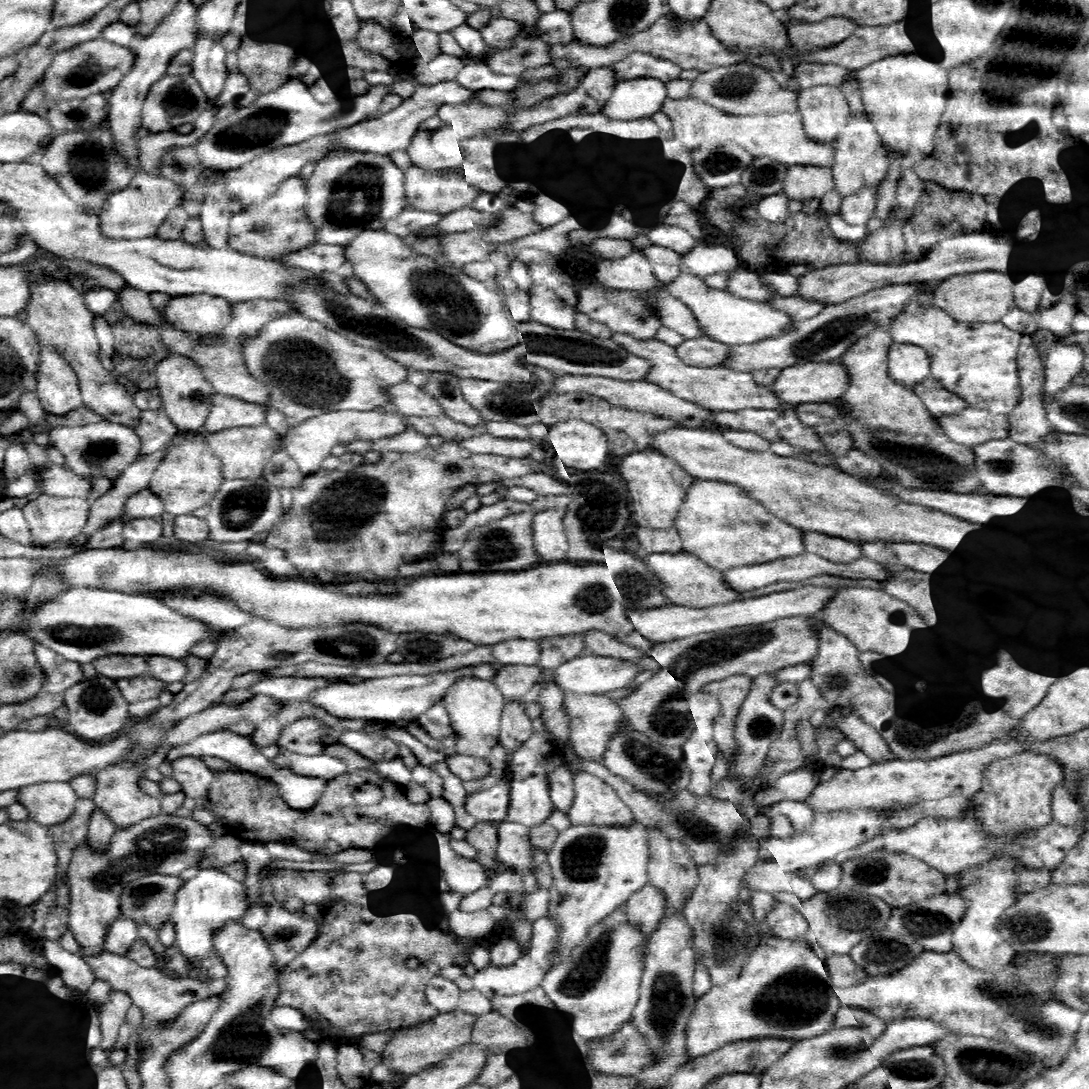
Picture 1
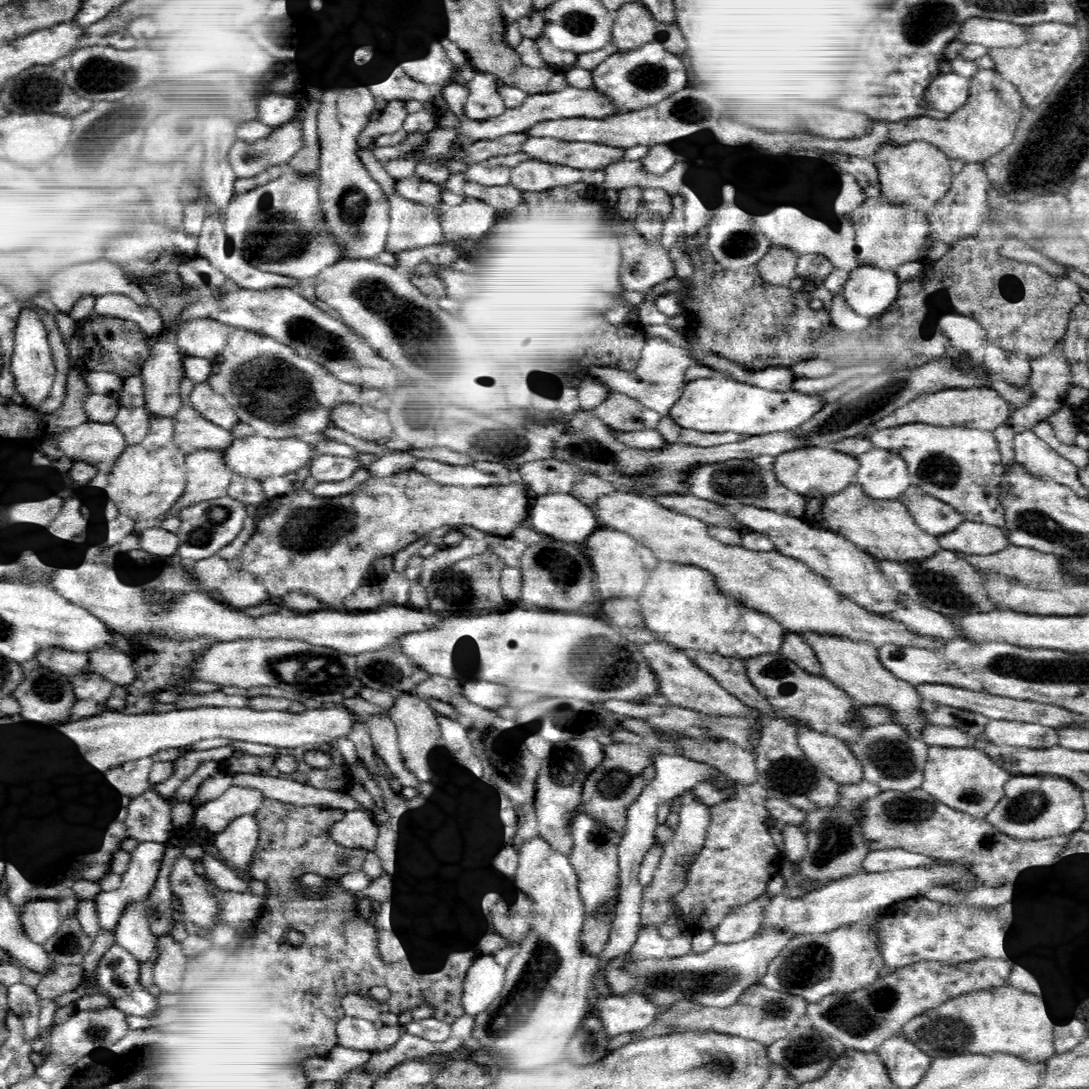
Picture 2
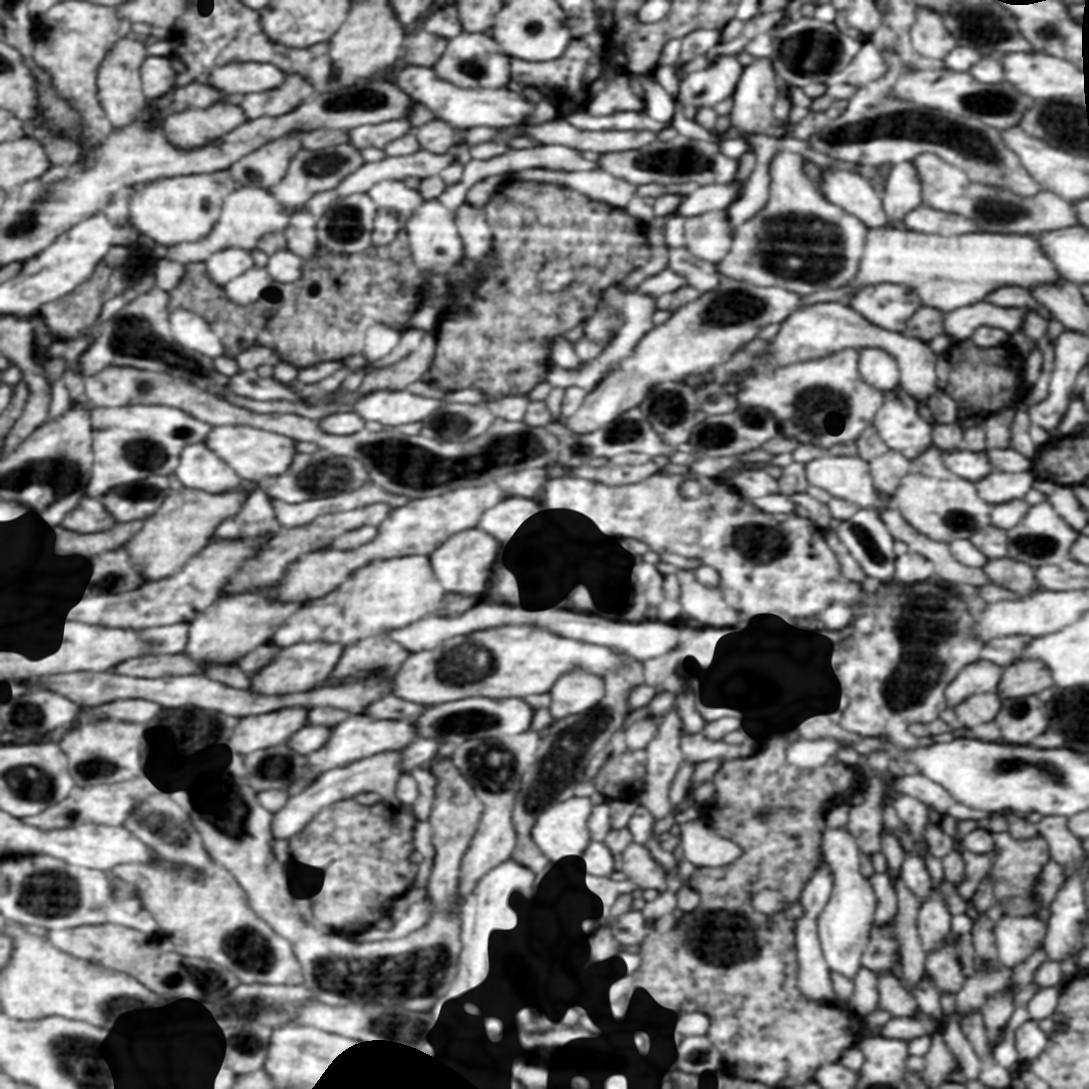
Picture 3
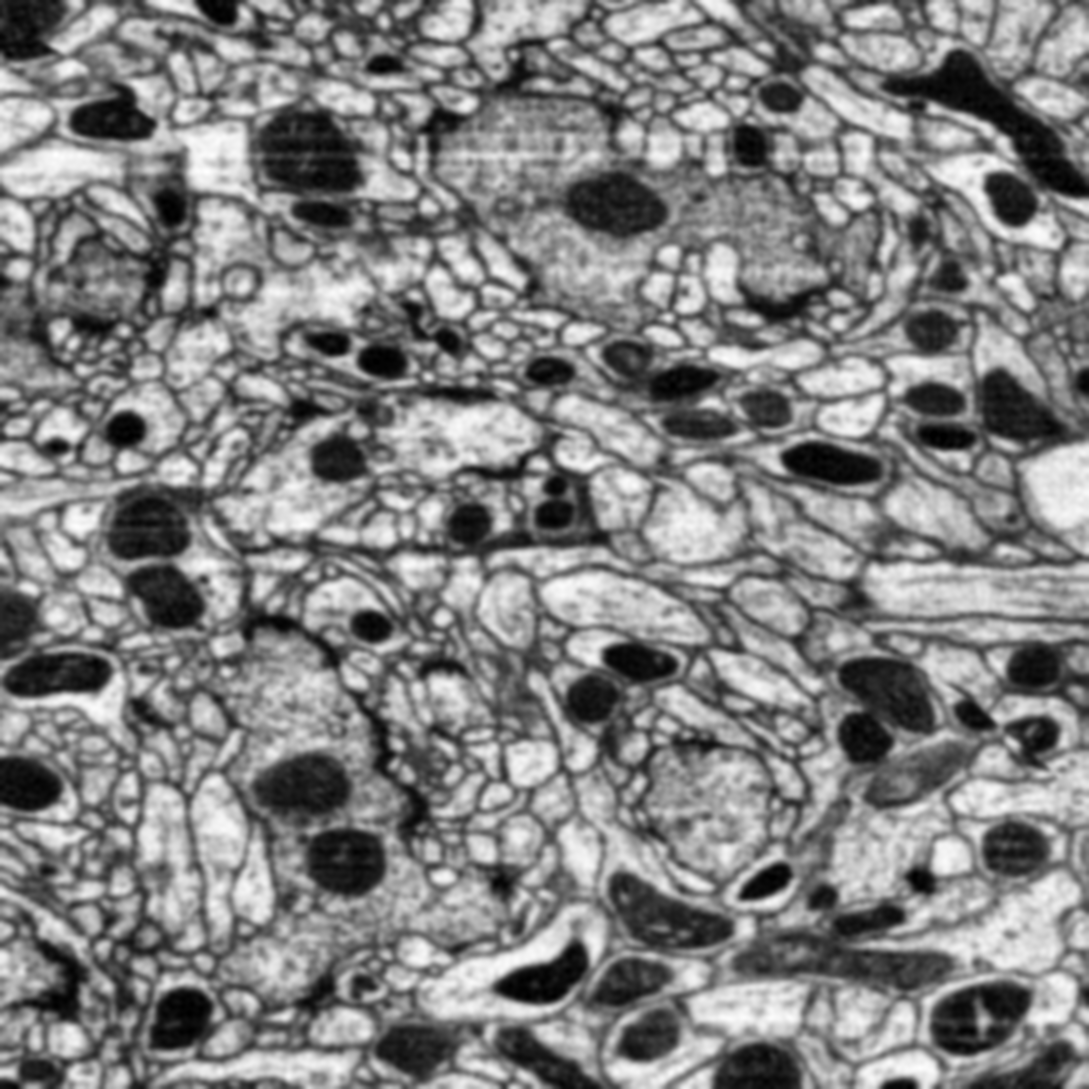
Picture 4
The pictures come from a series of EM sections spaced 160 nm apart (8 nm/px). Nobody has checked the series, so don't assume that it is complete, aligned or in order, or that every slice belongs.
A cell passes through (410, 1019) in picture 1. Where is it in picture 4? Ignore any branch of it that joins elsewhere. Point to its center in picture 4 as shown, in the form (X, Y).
(332, 816)

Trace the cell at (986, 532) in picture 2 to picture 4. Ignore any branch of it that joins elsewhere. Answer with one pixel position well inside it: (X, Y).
(995, 469)

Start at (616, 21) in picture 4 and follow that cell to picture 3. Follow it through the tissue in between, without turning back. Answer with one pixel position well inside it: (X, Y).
(501, 107)

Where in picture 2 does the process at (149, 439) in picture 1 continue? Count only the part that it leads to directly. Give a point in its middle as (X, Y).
(134, 423)

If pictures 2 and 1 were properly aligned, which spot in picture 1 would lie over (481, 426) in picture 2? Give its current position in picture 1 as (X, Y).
(507, 382)

